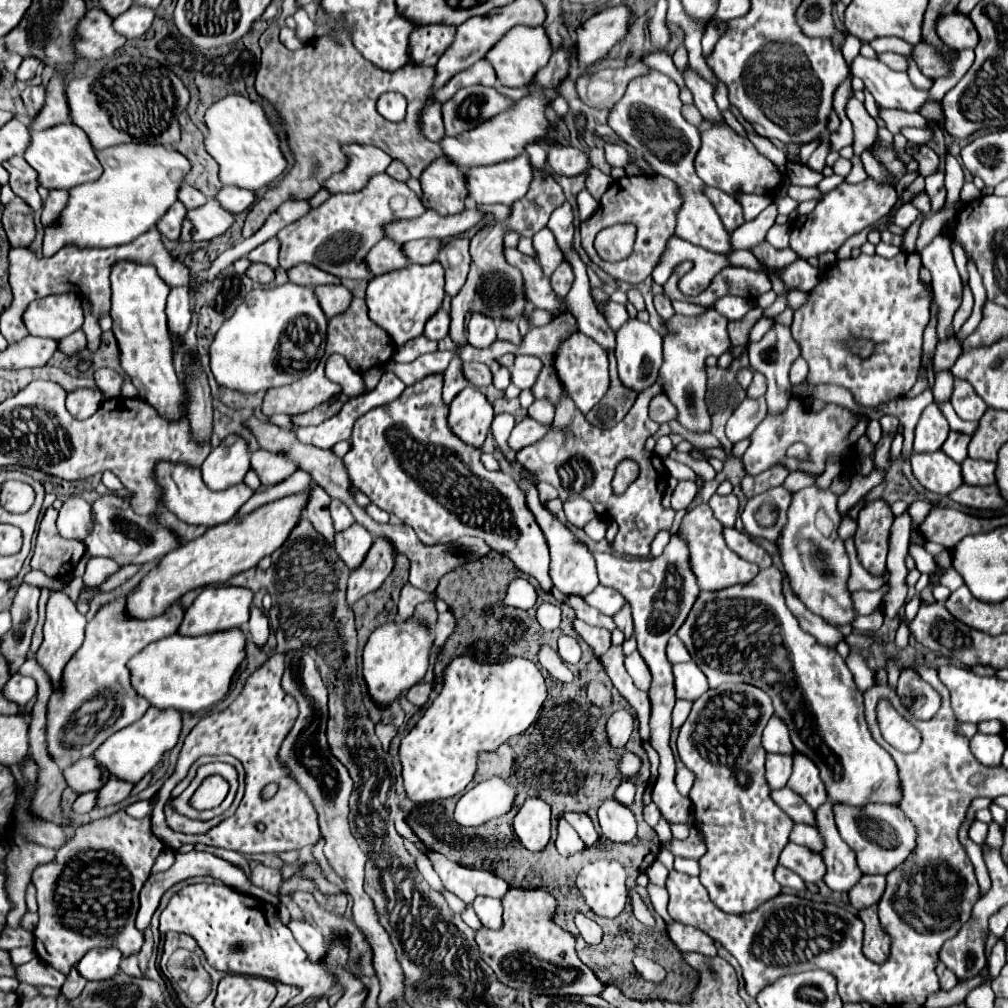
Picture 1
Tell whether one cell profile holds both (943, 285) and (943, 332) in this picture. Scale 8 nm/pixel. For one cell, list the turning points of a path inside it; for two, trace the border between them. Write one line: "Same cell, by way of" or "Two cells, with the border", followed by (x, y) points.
Same cell, by way of (948, 308)

